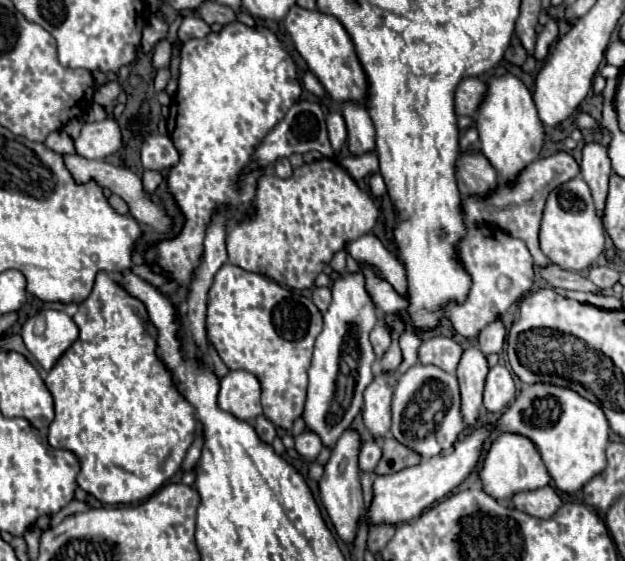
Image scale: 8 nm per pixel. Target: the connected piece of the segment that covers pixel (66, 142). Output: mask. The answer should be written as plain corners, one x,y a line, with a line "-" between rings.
57,130
47,136
44,144
48,149
51,149
60,154
76,154
73,140
63,130

